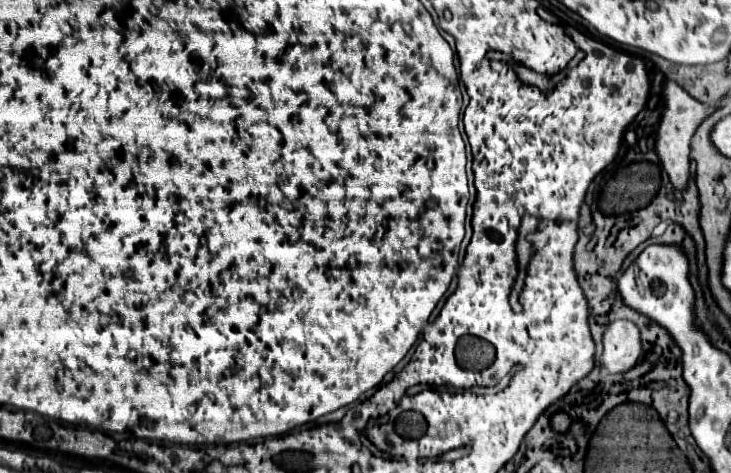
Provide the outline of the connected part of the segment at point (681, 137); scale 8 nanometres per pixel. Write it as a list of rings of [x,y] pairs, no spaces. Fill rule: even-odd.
[[[664,82],[662,88],[662,98],[666,104],[666,110],[660,118],[658,124],[658,132],[656,132],[656,154],[660,158],[662,168],[668,172],[670,182],[676,188],[686,186],[688,182],[688,166],[690,166],[690,138],[694,134],[694,130],[698,128],[698,122],[702,122],[702,118],[706,118],[706,114],[710,114],[710,110],[714,110],[714,106],[702,106],[700,102],[694,102],[694,98],[690,98],[678,84],[674,82]]]

